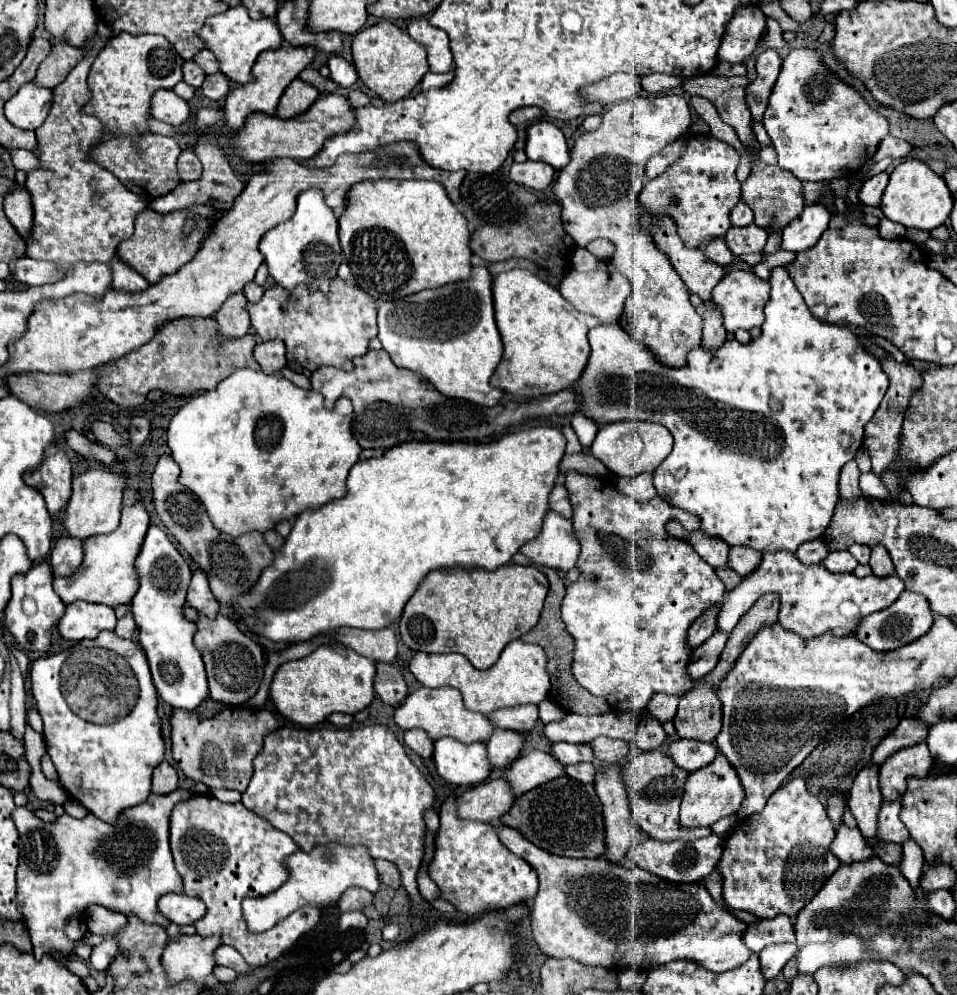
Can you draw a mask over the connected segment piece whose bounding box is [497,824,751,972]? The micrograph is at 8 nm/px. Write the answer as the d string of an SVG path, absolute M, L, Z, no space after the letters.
M497 824L499 828L499 838L501 842L513 852L517 854L519 858L527 860L537 876L539 876L539 892L531 904L531 912L529 912L529 918L531 918L531 932L533 932L533 938L539 946L539 950L551 958L571 958L575 962L581 962L581 964L589 964L589 966L603 966L607 970L613 970L613 972L623 972L623 970L629 970L629 968L639 968L639 970L651 970L659 964L667 964L671 960L689 960L689 962L695 962L699 966L703 966L705 970L711 970L711 972L725 972L725 970L731 970L731 968L737 968L741 966L743 962L747 962L747 958L751 956L751 950L745 948L745 944L741 942L741 934L743 934L743 928L747 926L745 922L739 922L731 912L723 910L721 906L717 906L717 902L709 896L707 888L701 884L701 882L695 882L695 884L679 884L679 882L669 882L669 880L663 880L647 870L641 870L641 868L625 868L623 864L617 864L617 862L611 862L603 856L599 858L563 858L563 856L553 856L541 848L537 848L535 844L531 844L529 840L525 840L519 832L515 832L513 828L507 828L507 826L501 826Z

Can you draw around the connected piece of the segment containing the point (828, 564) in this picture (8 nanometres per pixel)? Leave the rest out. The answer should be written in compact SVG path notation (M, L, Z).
M847 550L831 552L823 564L829 572L853 572L857 568L857 560Z

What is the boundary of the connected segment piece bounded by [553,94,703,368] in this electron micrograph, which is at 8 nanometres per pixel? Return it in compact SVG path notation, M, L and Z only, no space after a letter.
M635 96L631 100L621 100L613 104L605 114L603 122L597 130L587 132L575 140L575 146L571 150L571 162L565 170L559 172L553 194L559 198L559 204L563 208L561 220L565 226L565 232L573 238L577 246L587 246L595 238L607 238L615 244L615 266L631 280L633 292L625 304L623 316L619 318L621 328L645 344L663 364L667 366L683 366L687 352L701 344L701 316L689 302L689 290L683 284L681 276L673 268L671 260L665 252L661 252L647 228L643 228L643 212L639 208L639 192L645 186L645 164L647 160L661 152L669 142L673 142L687 126L691 124L691 110L683 96Z

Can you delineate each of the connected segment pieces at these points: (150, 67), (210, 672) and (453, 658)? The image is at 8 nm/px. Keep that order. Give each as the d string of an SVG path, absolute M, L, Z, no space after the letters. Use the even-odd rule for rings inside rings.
M159 34L113 36L91 66L87 78L91 100L83 106L83 112L97 116L107 136L131 138L131 142L137 142L141 136L149 134L147 120L151 118L153 94L161 88L173 88L177 82L181 82L181 66L183 58Z
M199 614L195 624L197 624L197 632L195 632L193 644L201 652L205 662L209 696L213 700L221 700L233 706L247 702L257 692L263 680L263 650L259 642L243 634L237 628L237 622L233 622L227 616L223 618L221 614L217 614L215 618L207 618L205 614Z
M513 640L505 648L501 658L487 670L475 670L471 662L465 660L463 654L427 654L427 652L417 652L409 662L409 670L427 688L453 686L461 690L467 710L491 714L501 708L511 708L519 704L539 704L547 700L551 680L545 664L547 656L539 644Z

